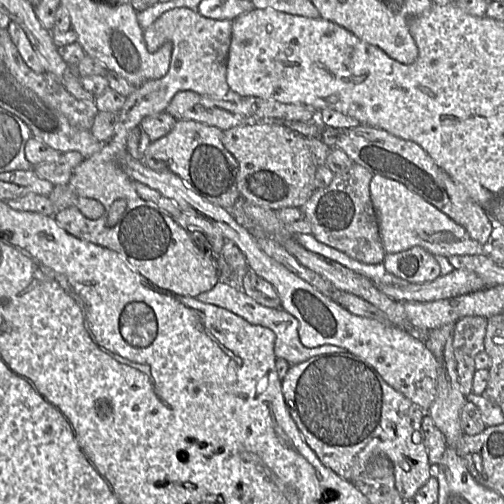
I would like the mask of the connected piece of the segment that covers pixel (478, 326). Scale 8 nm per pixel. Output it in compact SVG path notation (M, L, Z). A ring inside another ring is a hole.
M466 316L458 320L453 327L452 349L457 379L465 396L473 393L475 357L484 351L487 321L487 318L481 316Z

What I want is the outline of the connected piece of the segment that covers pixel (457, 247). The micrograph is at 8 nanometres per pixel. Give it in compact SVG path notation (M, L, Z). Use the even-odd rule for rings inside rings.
M373 175L370 197L386 254L401 252L414 246L421 246L433 255L445 257L487 254L487 246L473 240L465 228L396 180Z

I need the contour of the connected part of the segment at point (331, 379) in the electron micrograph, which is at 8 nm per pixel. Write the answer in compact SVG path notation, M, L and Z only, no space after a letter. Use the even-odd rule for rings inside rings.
M350 352L314 356L290 366L281 383L290 415L305 442L324 466L343 479L355 481L372 457L384 455L392 463L398 493L404 500L413 500L417 491L434 475L435 468L429 462L421 428L425 411L387 384L362 358Z

